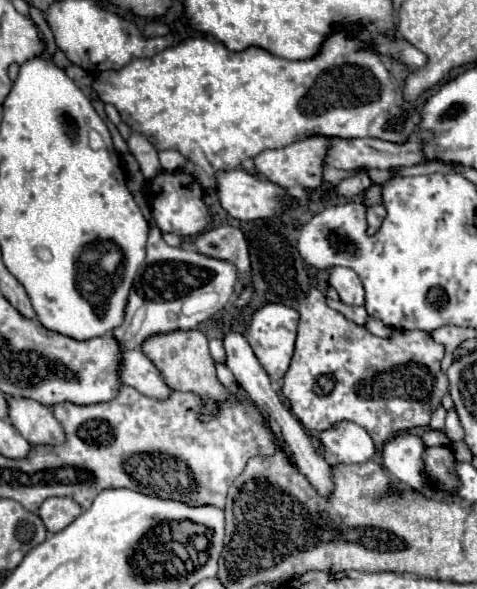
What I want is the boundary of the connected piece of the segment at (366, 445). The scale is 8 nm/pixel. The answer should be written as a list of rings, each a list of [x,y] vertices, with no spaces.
[[[341,422],[319,436],[325,458],[331,466],[339,464],[365,464],[375,458],[377,450],[371,436],[353,422]]]

